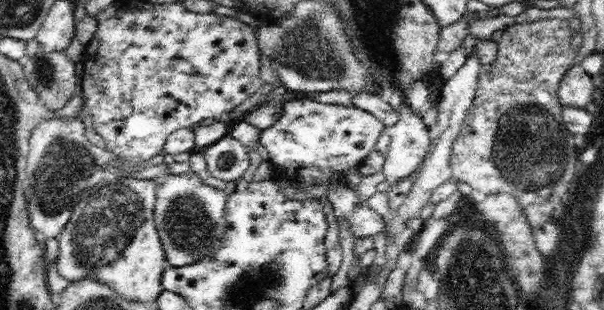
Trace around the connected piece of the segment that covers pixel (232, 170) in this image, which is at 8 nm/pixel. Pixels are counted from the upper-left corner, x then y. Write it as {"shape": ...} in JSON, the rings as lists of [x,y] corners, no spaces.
{"shape":[[[231,132],[215,145],[208,147],[204,159],[208,173],[226,182],[242,177],[251,167],[248,146],[235,139]]]}

